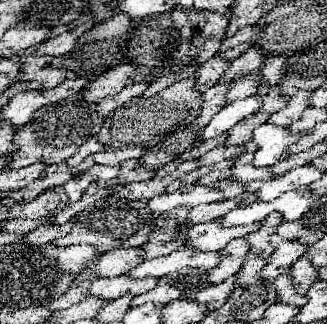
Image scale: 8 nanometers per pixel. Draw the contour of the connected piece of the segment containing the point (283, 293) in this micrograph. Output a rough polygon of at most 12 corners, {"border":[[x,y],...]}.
{"border":[[290,276],[274,280],[280,302],[302,306],[306,296],[294,290]]}

